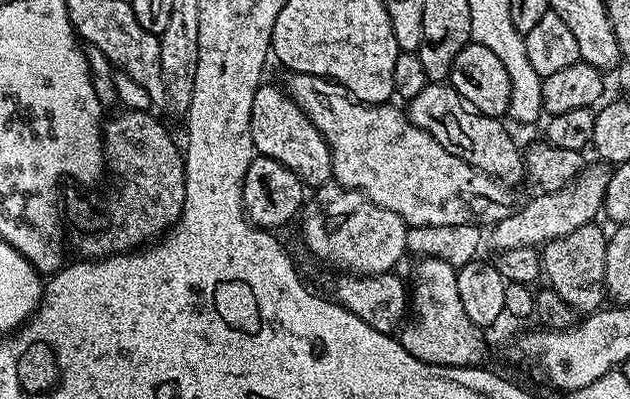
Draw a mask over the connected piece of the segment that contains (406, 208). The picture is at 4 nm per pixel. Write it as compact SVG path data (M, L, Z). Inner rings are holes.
M289 75L284 89L325 136L332 156L333 181L359 190L368 200L396 212L412 226L469 226L493 224L514 213L511 187L481 174L460 156L452 156L428 132L416 128L394 104L367 104L346 93L328 78Z

